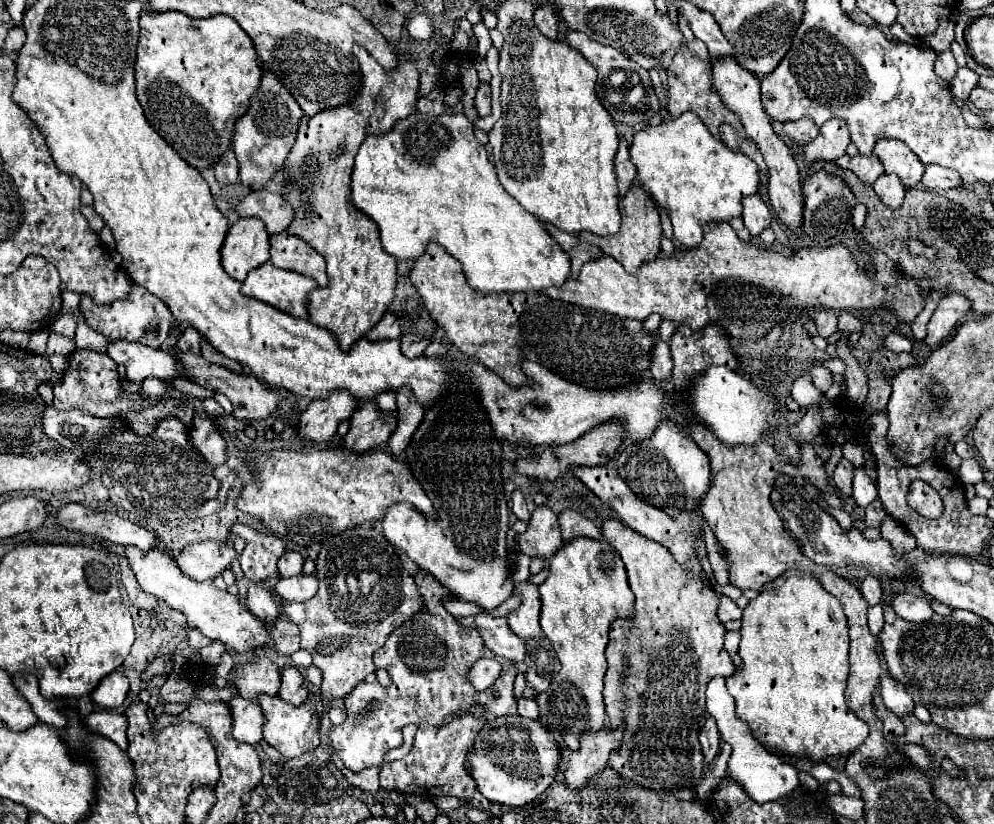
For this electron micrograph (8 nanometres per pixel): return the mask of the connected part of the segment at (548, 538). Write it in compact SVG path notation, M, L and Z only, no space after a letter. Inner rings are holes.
M539 505L531 515L527 531L521 533L517 541L521 553L535 553L545 559L551 559L555 551L563 545L557 515L549 507Z

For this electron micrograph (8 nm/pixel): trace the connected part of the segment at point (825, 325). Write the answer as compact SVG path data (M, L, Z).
M819 307L819 309L813 313L813 317L815 317L817 333L823 335L825 339L837 331L837 313L835 313L833 309L823 309L823 307Z

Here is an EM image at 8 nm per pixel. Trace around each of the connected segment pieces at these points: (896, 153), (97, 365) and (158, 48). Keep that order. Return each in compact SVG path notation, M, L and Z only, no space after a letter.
M881 139L875 145L873 153L881 159L885 173L895 173L907 189L917 187L921 183L925 167L917 159L917 155L911 149L907 149L905 143L897 139Z
M77 349L67 357L67 369L53 385L53 407L57 409L83 409L93 417L115 417L121 411L141 411L143 395L123 391L117 365L105 355L89 349Z
M181 11L143 13L139 27L141 37L137 45L135 79L137 99L145 111L147 121L191 167L213 167L231 145L235 121L247 111L249 99L261 81L261 67L257 63L251 37L227 15L191 19Z

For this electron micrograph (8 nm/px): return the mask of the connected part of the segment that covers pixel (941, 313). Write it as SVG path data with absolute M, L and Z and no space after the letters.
M961 293L945 295L939 301L939 307L935 309L935 313L927 325L925 343L939 345L949 335L953 325L967 315L967 311L971 311L971 301L967 301L967 297L963 297Z

